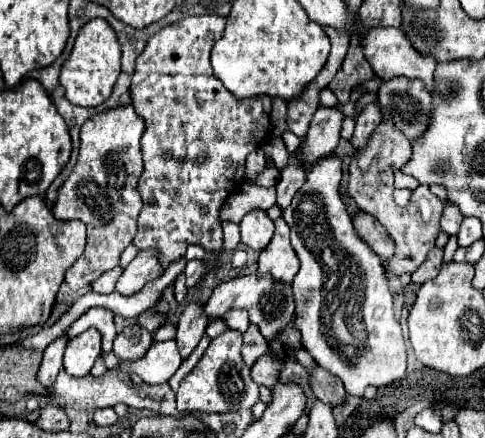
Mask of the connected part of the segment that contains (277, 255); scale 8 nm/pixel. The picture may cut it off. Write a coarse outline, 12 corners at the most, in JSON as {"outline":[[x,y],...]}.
{"outline":[[275,221],[275,235],[259,255],[257,275],[293,283],[299,259],[289,225]]}

